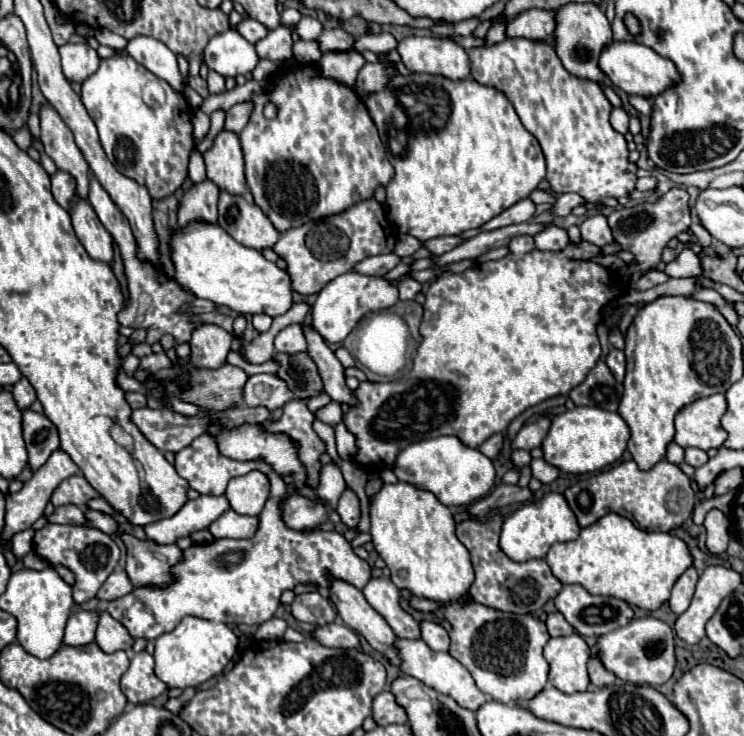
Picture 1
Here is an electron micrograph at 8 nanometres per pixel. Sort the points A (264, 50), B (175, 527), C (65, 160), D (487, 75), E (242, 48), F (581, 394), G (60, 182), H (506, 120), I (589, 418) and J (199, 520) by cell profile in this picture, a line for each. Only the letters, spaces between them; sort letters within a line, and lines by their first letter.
A
B J
C
D
E
F
G
H
I

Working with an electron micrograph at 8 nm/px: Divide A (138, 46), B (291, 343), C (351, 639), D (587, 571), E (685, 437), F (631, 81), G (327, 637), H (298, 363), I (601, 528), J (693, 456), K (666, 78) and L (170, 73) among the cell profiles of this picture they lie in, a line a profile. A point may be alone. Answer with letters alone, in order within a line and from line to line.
A L
B
C G
D I
E
F K
H
J

